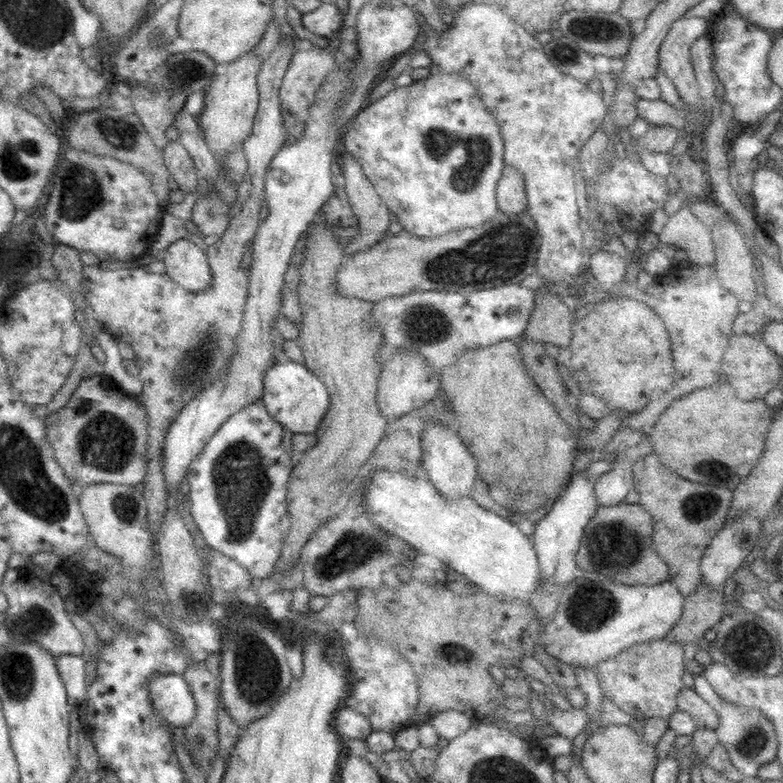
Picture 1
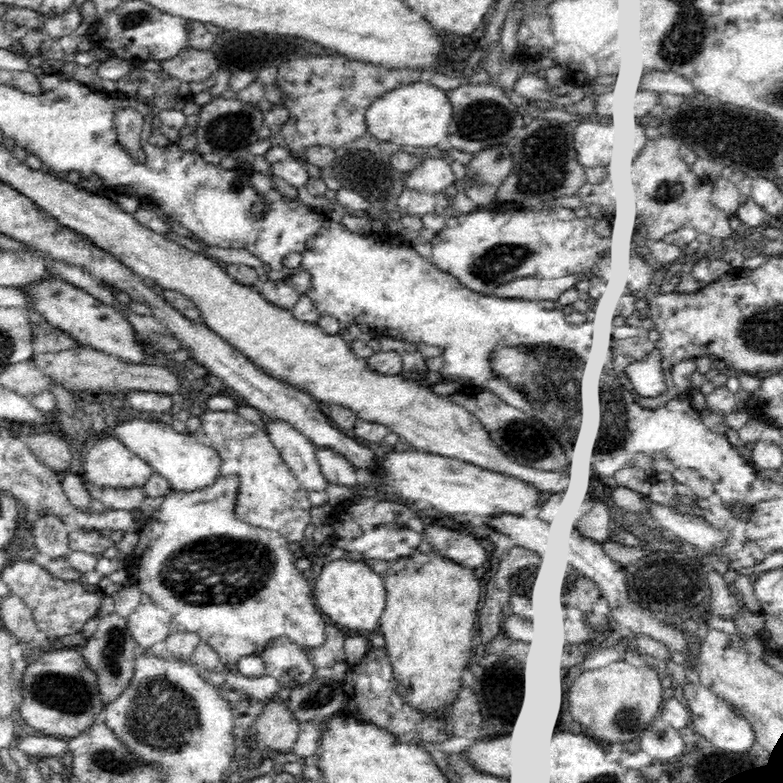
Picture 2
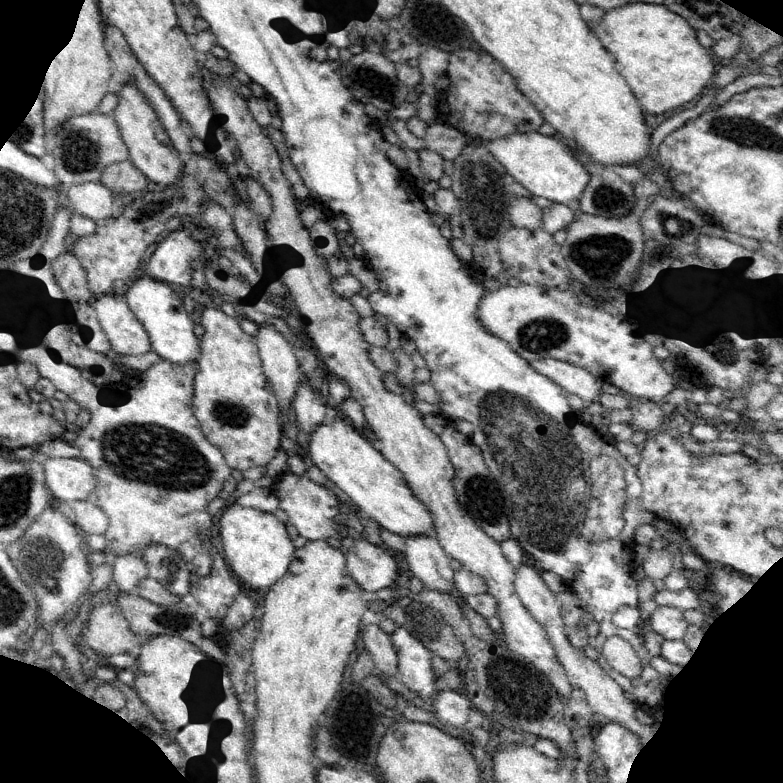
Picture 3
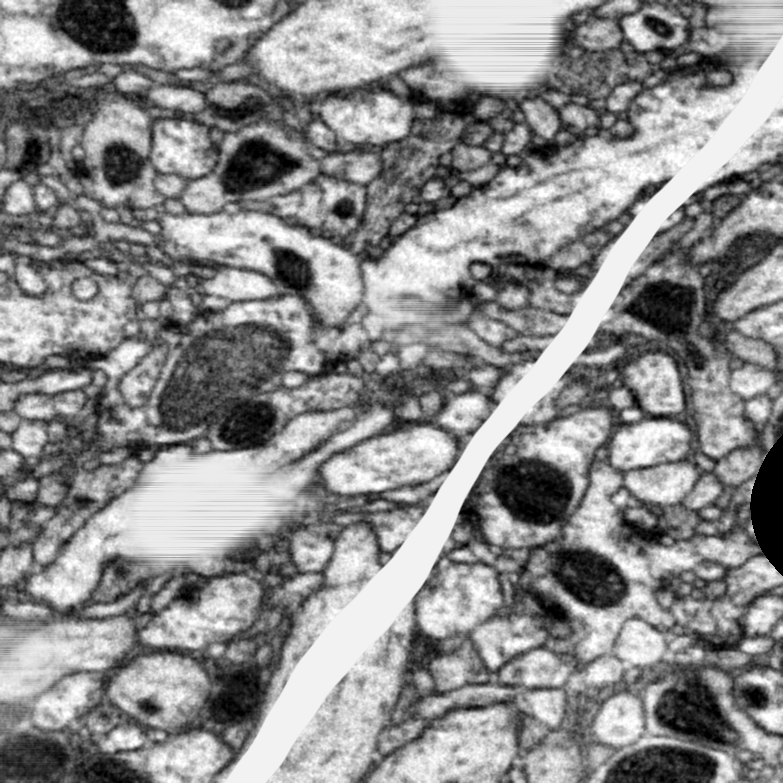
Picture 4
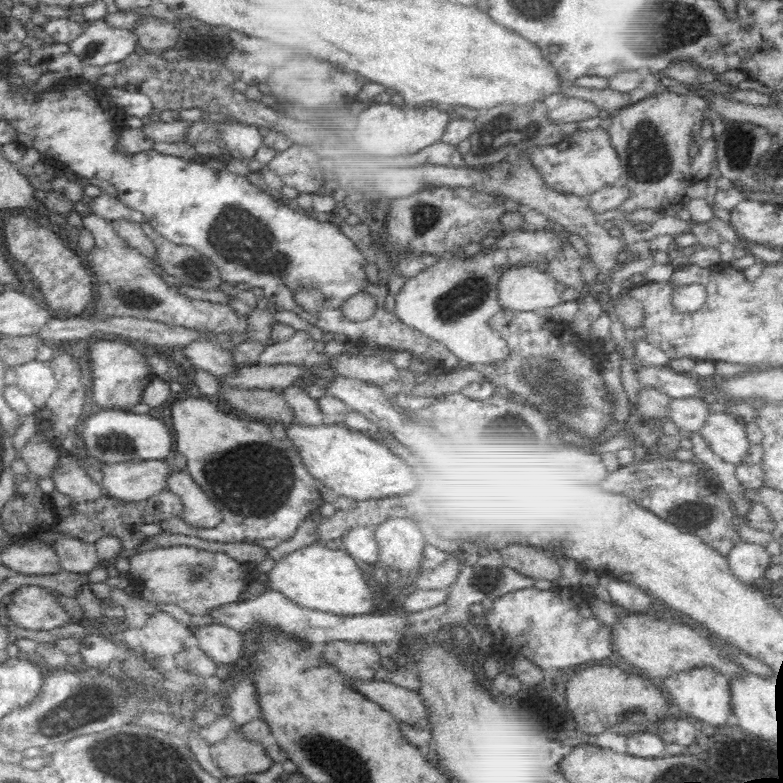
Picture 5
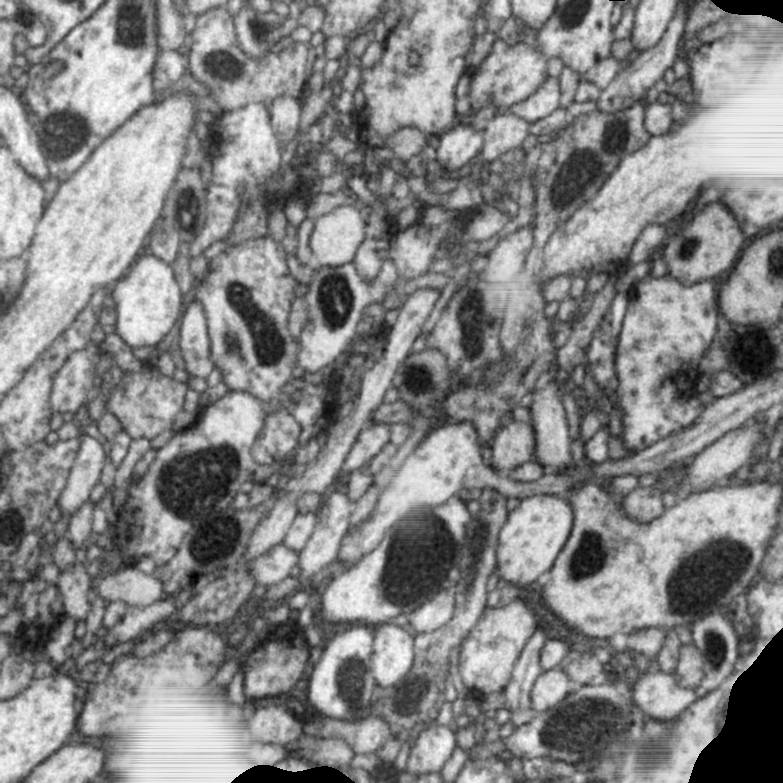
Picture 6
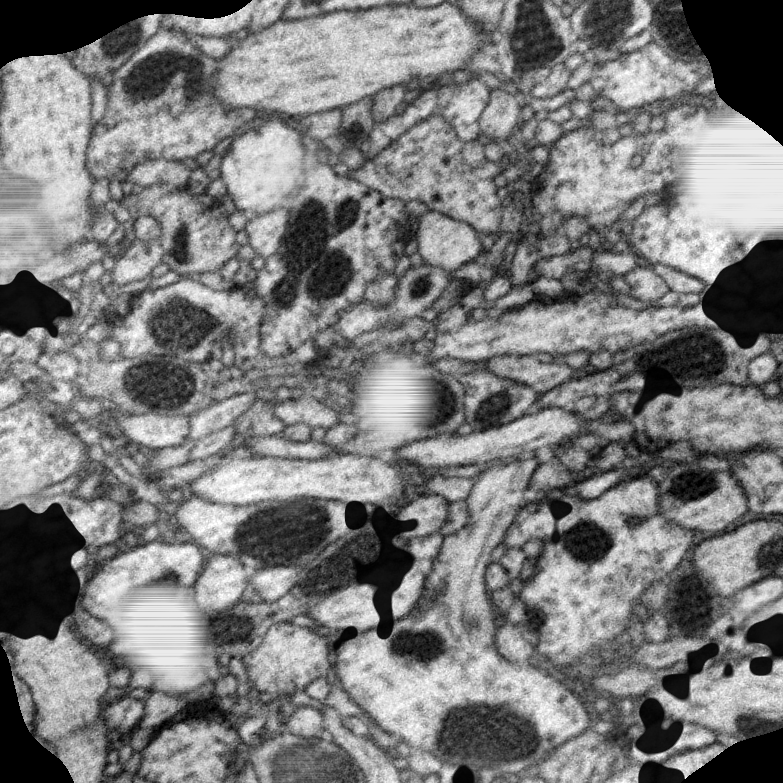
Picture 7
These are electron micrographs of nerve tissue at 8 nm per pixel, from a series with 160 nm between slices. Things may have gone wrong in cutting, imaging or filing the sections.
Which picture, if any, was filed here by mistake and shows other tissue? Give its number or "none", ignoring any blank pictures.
1

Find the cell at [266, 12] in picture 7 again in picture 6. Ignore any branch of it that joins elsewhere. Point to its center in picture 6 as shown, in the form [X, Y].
[0, 106]

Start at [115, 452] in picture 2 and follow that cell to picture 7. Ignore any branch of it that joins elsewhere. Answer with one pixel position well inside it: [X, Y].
[219, 586]

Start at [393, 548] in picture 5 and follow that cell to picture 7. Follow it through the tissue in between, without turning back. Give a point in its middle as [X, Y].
[425, 515]

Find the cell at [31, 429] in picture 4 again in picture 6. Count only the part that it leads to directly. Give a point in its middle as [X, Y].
[546, 99]

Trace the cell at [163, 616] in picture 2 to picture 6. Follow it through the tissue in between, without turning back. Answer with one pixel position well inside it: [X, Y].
[553, 684]

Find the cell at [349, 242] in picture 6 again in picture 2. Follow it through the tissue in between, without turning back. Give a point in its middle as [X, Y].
[533, 290]

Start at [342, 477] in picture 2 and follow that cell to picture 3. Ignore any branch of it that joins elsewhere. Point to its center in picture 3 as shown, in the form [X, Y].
[309, 409]

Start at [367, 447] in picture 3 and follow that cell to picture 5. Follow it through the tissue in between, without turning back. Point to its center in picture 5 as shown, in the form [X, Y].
[351, 465]

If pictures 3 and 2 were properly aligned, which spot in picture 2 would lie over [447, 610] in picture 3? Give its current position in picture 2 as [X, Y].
[539, 551]

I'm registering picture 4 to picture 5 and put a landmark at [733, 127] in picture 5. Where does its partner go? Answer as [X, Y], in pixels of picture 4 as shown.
[37, 117]

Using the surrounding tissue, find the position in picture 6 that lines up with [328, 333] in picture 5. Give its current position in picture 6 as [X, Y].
[315, 432]

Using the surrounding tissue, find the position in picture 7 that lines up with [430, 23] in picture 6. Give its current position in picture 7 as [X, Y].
[667, 144]

